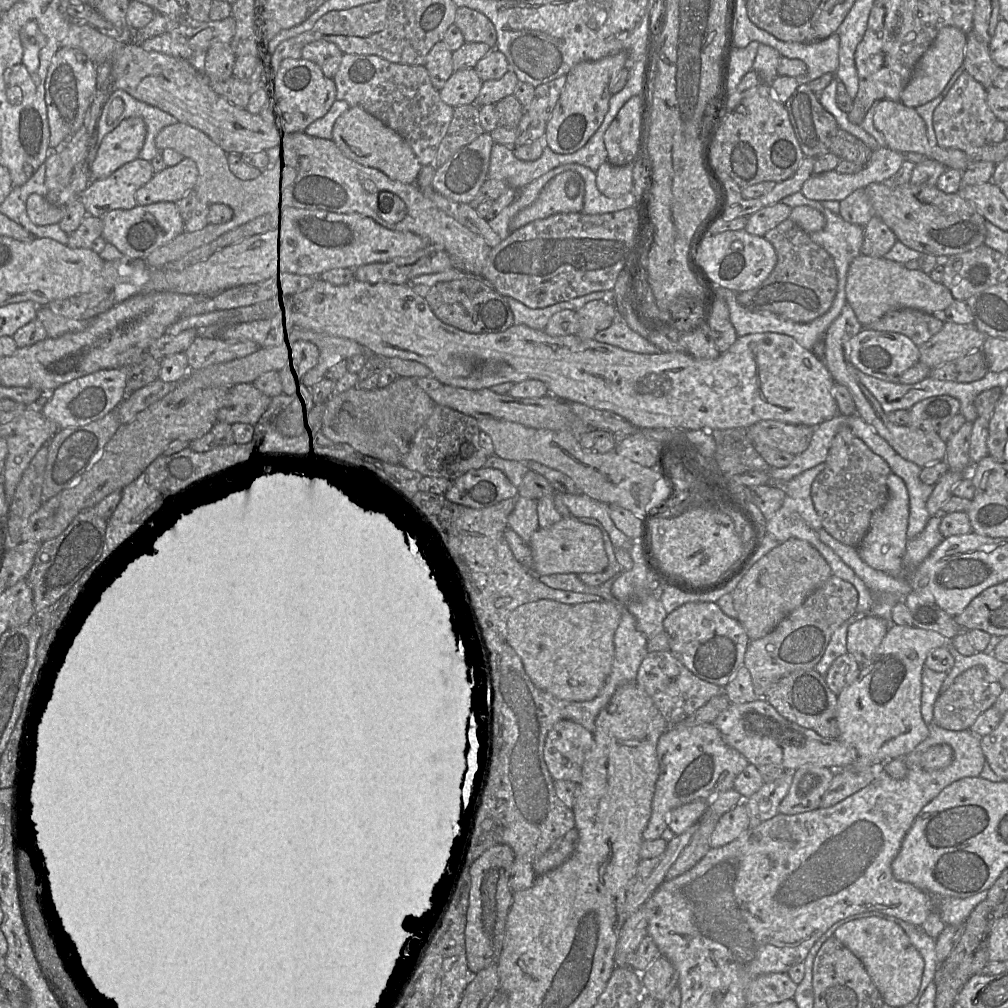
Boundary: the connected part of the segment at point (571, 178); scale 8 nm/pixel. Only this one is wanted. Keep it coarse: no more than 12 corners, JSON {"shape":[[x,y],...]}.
{"shape":[[564,171],[510,221],[510,233],[558,213],[581,212],[585,183]]}

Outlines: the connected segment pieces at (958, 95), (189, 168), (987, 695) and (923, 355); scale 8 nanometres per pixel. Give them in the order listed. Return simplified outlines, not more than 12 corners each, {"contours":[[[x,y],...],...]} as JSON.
{"contours":[[[963,73],[933,113],[937,143],[966,154],[997,117]],[[183,158],[135,194],[140,206],[175,203],[193,191],[196,163]],[[972,666],[939,694],[932,723],[969,730],[1002,690]],[[946,322],[919,346],[919,362],[934,369],[981,350],[987,335]]]}

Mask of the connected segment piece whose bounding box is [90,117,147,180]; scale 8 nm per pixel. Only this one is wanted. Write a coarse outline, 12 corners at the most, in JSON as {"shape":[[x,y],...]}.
{"shape":[[140,117],[124,119],[102,140],[91,180],[139,158],[146,138]]}

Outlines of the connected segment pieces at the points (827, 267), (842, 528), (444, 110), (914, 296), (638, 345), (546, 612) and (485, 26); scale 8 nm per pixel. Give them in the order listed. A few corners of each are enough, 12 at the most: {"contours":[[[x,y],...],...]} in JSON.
{"contours":[[[789,218],[767,231],[777,263],[737,292],[749,310],[798,323],[825,314],[831,255]],[[851,429],[811,496],[822,527],[857,548],[888,499],[888,463]],[[343,54],[338,100],[432,165],[452,120],[425,66]],[[862,254],[847,303],[863,327],[895,309],[933,314],[954,301],[904,263]],[[616,320],[594,339],[635,353],[662,353],[633,331]],[[611,601],[518,606],[507,639],[540,689],[589,701],[615,656]],[[458,7],[465,42],[496,48],[495,27],[481,12]]]}

